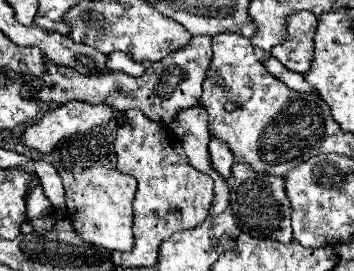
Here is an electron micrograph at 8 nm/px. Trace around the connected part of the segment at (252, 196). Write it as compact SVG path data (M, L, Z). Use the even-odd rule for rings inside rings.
M233 164L231 168L231 198L229 206L239 228L257 238L271 236L279 242L289 242L291 236L291 206L285 194L285 178L267 172L255 172L249 164Z

